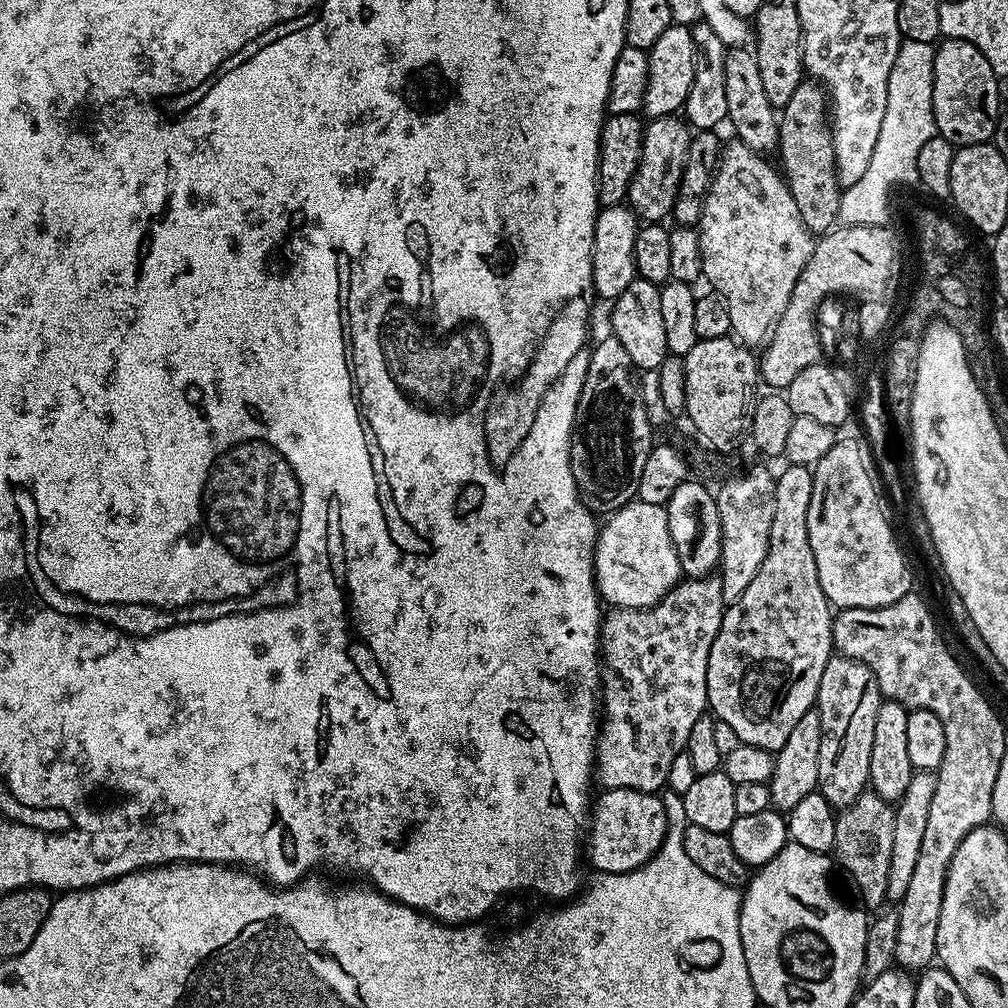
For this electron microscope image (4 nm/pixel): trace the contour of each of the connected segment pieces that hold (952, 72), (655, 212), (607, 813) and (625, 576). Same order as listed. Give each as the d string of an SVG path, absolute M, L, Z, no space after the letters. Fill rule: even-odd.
M945 39L936 48L934 58L932 109L938 135L956 148L989 143L995 137L996 125L1002 115L1000 84L1001 81L978 46L969 41Z
M679 115L657 116L644 125L642 150L638 170L628 187L627 203L637 217L644 222L660 222L669 215L680 189L684 164L688 160L688 147L693 133Z
M609 788L599 793L601 796L595 797L594 803L590 808L590 828L592 824L592 833L587 833L586 836L586 860L589 860L597 869L597 873L603 874L609 872L610 874L622 874L623 872L633 872L635 868L641 868L646 861L650 858L654 858L654 854L662 846L664 841L664 835L668 832L668 819L666 818L666 806L664 805L663 795L654 792L643 792L642 790L630 790L629 788Z
M639 498L623 504L603 521L596 537L596 590L617 608L649 608L680 583L678 550L670 536L665 505Z

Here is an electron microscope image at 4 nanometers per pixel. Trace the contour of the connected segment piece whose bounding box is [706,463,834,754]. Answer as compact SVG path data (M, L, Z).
M790 463L783 467L774 486L774 523L770 526L766 558L762 558L762 566L758 566L758 574L754 574L750 586L746 586L742 598L725 607L722 626L718 626L714 646L710 646L710 662L706 666L706 694L711 715L731 726L741 744L758 746L773 754L786 746L786 738L790 738L802 714L813 711L822 670L826 670L826 662L834 655L834 609L826 594L822 594L818 562L814 562L810 530L806 530L806 512L810 510L810 494L814 491L812 468Z

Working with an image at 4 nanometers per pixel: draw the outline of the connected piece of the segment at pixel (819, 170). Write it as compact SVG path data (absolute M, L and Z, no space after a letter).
M802 82L798 90L794 90L790 102L786 102L786 106L779 109L778 123L779 171L794 198L794 206L798 206L798 214L802 214L804 225L813 234L823 234L840 219L842 191L840 179L836 177L836 155L832 145L830 108L826 103L825 89L816 82Z

